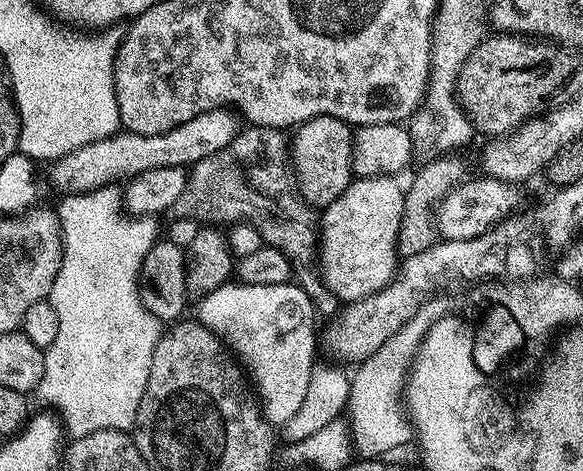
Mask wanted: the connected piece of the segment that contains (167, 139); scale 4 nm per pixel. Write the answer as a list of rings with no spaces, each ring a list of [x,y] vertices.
[[[227,108],[210,110],[206,114],[198,114],[198,118],[190,118],[190,122],[182,122],[182,126],[174,126],[166,134],[134,134],[118,131],[112,136],[94,140],[70,153],[61,155],[51,166],[52,184],[60,194],[74,192],[93,192],[99,188],[115,185],[116,180],[127,181],[146,170],[162,170],[163,168],[183,168],[198,163],[210,154],[218,154],[236,136],[238,116]]]

